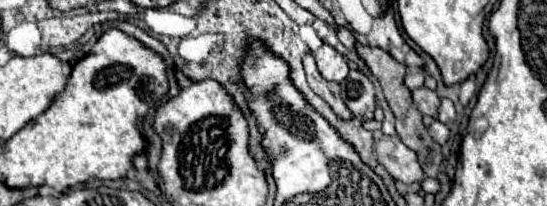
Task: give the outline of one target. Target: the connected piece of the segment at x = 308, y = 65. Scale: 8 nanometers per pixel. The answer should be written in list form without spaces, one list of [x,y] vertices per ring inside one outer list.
[[[307,53],[307,55],[303,57],[303,67],[305,67],[307,81],[309,81],[311,89],[313,89],[319,97],[323,97],[323,99],[331,105],[331,109],[333,109],[335,113],[339,113],[339,117],[351,117],[351,111],[347,109],[347,105],[343,103],[343,99],[341,99],[341,95],[339,95],[339,84],[325,81],[325,79],[319,75],[319,71],[317,71],[317,67],[315,67],[315,59],[313,59],[311,53]]]

